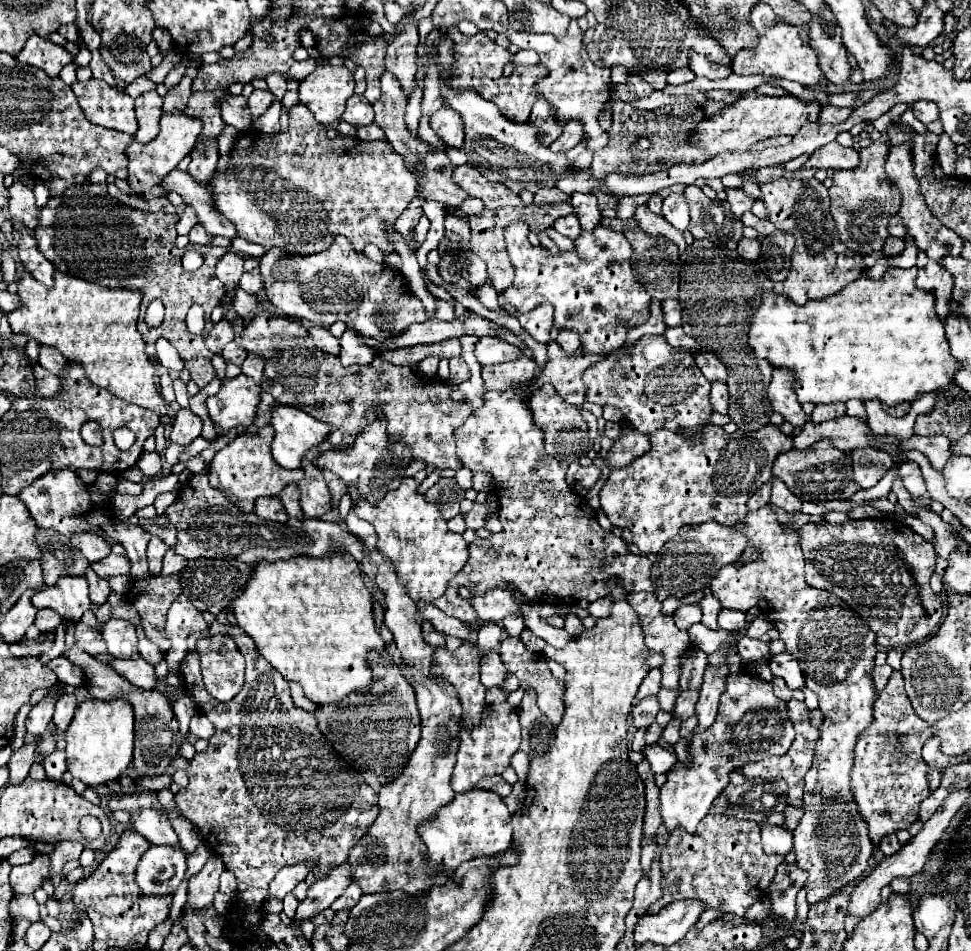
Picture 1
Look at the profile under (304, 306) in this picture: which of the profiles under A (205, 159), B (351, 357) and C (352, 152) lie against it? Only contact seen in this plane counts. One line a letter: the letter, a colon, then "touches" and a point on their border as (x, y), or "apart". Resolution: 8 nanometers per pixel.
A: apart
B: touches (356, 331)
C: touches (318, 251)

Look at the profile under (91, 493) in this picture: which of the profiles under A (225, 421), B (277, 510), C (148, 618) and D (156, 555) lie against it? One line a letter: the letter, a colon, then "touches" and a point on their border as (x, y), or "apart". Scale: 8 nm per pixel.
A: apart
B: apart
C: touches (141, 578)
D: touches (146, 555)

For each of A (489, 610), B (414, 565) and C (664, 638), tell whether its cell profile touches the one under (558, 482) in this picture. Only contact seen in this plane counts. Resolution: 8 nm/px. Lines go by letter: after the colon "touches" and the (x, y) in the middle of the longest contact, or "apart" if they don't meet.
A: touches (489, 590)
B: touches (456, 575)
C: touches (642, 590)

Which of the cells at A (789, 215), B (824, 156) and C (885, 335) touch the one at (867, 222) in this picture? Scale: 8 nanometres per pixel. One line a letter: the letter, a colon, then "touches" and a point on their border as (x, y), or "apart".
A: touches (832, 217)
B: touches (851, 168)
C: apart

